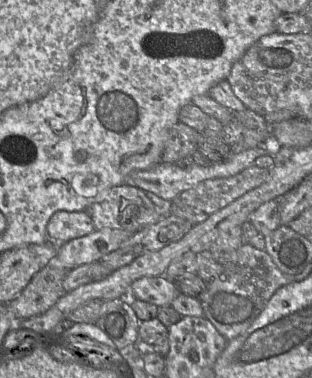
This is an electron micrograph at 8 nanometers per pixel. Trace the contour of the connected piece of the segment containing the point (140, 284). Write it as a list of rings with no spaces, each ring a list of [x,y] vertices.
[[[161,275],[135,280],[130,286],[129,295],[161,307],[170,306],[179,293],[175,283],[168,281]]]

